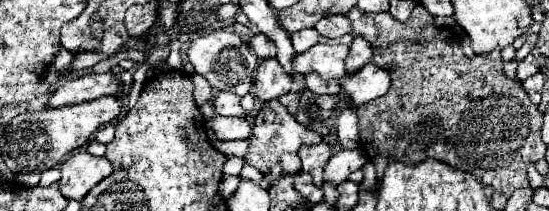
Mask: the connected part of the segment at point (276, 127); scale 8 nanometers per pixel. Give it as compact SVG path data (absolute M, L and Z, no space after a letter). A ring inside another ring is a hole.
M271 100L271 102L267 102L267 108L257 112L249 142L251 144L249 144L249 150L245 154L247 162L251 166L255 166L257 170L261 170L265 174L265 178L269 180L269 184L273 184L279 174L297 174L301 170L301 160L297 154L299 148L303 144L321 142L321 136L311 132L307 126L299 124L279 100Z

